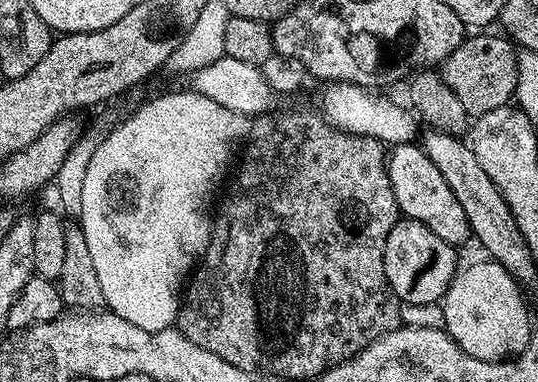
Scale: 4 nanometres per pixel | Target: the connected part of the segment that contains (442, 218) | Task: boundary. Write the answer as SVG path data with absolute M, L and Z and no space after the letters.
M420 144L392 146L387 157L387 164L397 208L408 220L418 221L431 227L431 231L435 231L439 239L443 239L454 247L461 247L465 240L470 240L469 220L467 215L463 215L463 206L459 204L459 199L455 199L455 191L447 187L447 179L439 175L439 167L431 163L431 159L425 154Z

